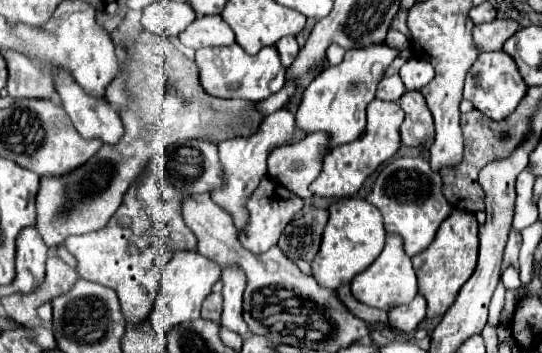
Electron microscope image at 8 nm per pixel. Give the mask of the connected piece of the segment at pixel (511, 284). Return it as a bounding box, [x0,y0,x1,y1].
[503,266,521,290]

